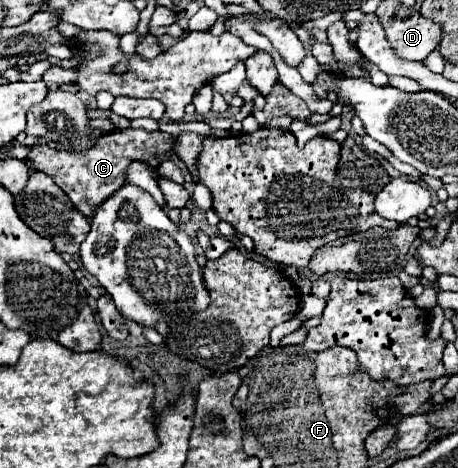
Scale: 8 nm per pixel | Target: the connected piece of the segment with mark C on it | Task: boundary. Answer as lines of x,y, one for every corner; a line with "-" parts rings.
128,127
128,129
116,129
108,135
102,135
96,141
96,145
86,153
68,153
68,151
52,149
48,145
36,145
28,155
28,159
34,161
38,171
50,175
62,187
62,191
74,201
74,205
78,205
82,215
90,215
92,209
104,201
104,197
110,197
126,183
124,173
130,161
140,159
148,163
152,169
156,169
156,165
164,161
164,157
156,157
152,153
154,149
160,155
166,151
174,151
174,137
162,131
146,133
144,129

